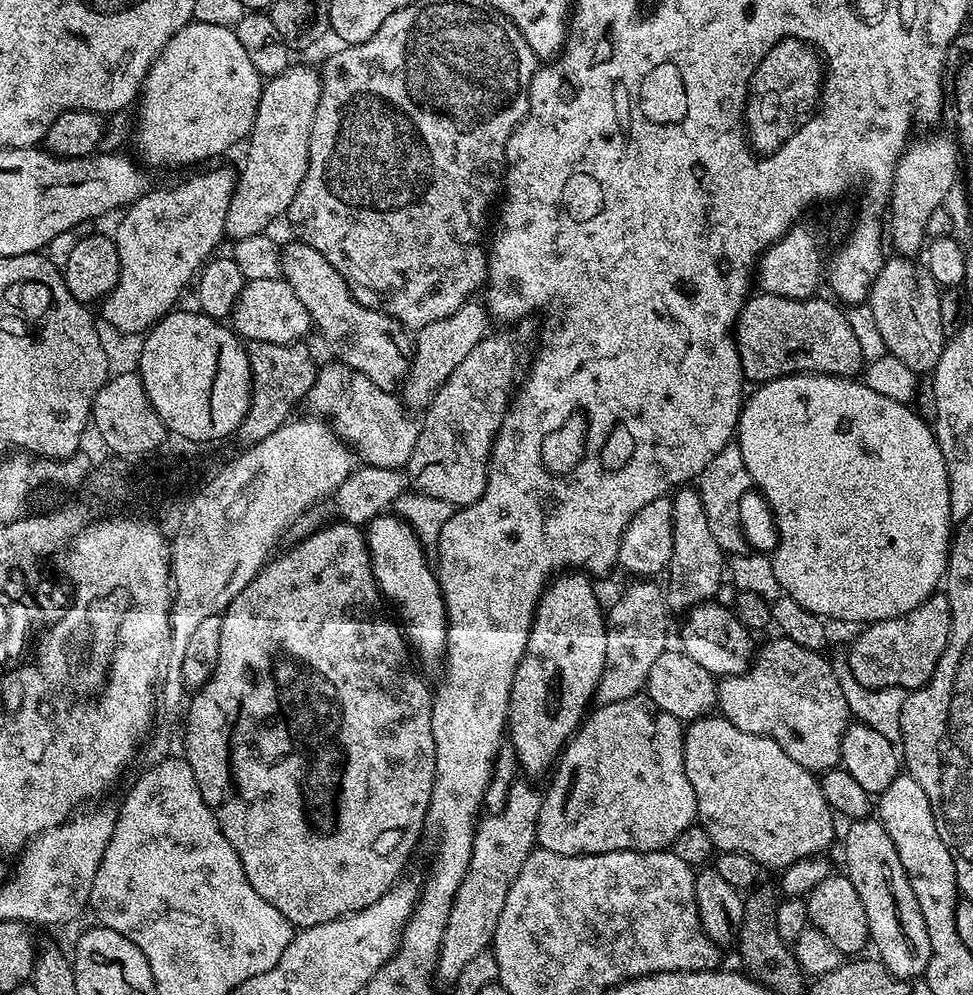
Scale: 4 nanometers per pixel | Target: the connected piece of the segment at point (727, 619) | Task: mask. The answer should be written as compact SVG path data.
M716 603L698 604L683 617L684 629L680 632L680 640L684 643L681 644L682 651L694 658L698 666L706 666L706 670L717 678L742 675L749 671L754 656L752 640L743 622L730 609Z

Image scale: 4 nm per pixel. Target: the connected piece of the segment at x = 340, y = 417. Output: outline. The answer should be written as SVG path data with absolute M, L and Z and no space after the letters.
M339 362L331 363L326 365L325 368L321 367L319 369L316 381L307 394L306 404L309 404L316 411L313 413L317 417L327 418L330 421L336 435L354 449L355 455L359 459L360 456L364 459L361 461L365 465L374 468L403 469L414 450L414 442L418 431L417 421L414 422L408 417L410 415L409 411L397 395L394 397L391 391L374 386L374 382L370 382L370 378L358 374L350 366Z

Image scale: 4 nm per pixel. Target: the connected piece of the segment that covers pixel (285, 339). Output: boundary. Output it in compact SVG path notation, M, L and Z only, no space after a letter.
M262 278L261 280L247 281L230 313L230 324L245 341L261 340L262 342L278 342L279 344L303 341L308 328L310 332L313 327L306 306L302 306L298 294L294 294L292 287L283 278L278 280Z

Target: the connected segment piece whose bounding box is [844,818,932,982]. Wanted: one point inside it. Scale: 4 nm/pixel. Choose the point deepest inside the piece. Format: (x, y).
(895, 924)

